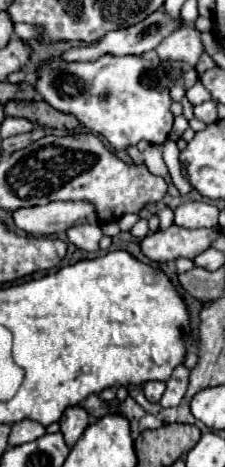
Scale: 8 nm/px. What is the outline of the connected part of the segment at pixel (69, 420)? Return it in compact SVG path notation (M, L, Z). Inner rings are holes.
M69 406L63 414L63 418L59 420L59 424L61 424L61 432L65 436L65 442L71 448L83 434L83 430L89 426L89 414L85 412L83 406Z

